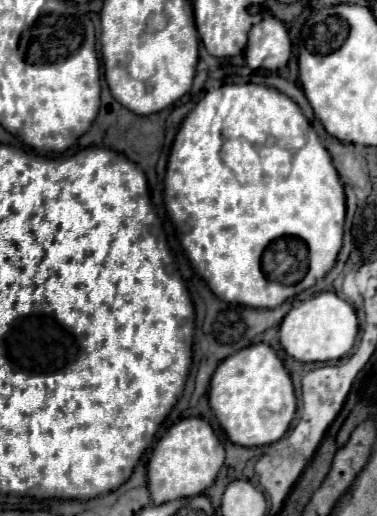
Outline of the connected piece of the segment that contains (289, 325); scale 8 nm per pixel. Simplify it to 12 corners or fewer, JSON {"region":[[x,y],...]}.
{"region":[[334,292],[294,306],[280,344],[300,362],[346,356],[354,308]]}

